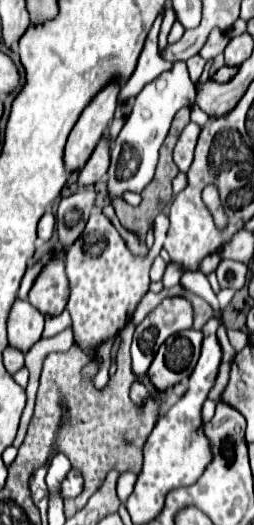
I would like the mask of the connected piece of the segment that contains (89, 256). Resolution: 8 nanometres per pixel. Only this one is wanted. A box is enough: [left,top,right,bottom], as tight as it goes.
[65,208,169,352]

